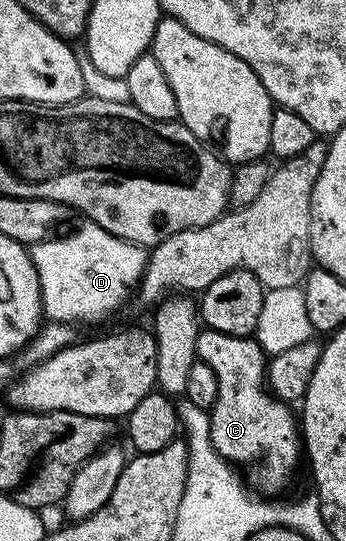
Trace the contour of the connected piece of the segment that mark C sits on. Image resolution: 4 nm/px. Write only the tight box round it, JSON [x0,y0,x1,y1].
[196,327,300,488]

